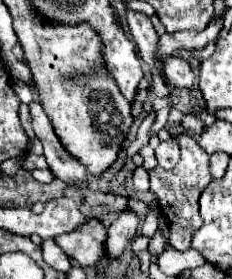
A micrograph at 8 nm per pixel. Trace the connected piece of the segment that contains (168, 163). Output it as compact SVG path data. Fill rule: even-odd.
M176 138L160 142L160 146L156 148L156 160L166 170L170 170L178 162L178 158L180 158L180 146Z

